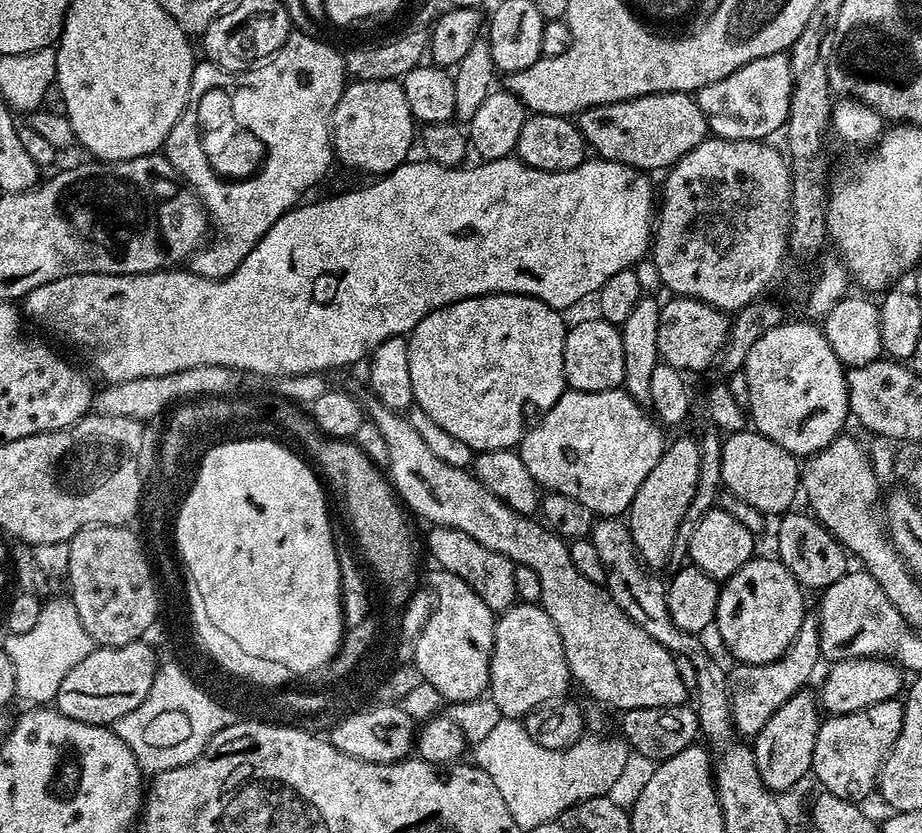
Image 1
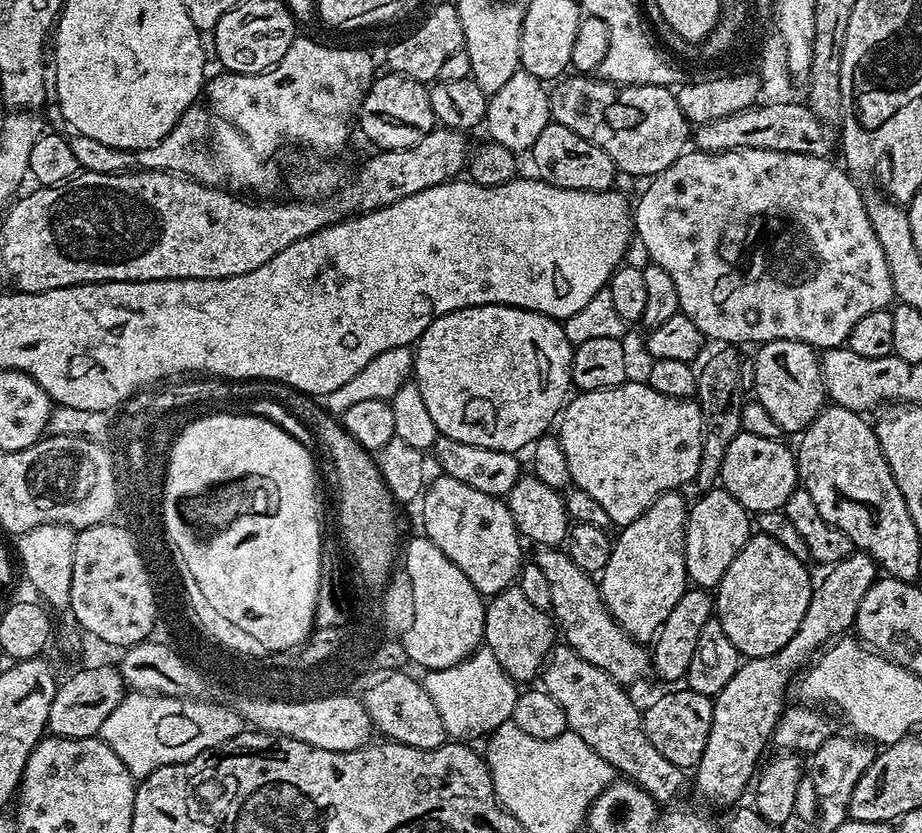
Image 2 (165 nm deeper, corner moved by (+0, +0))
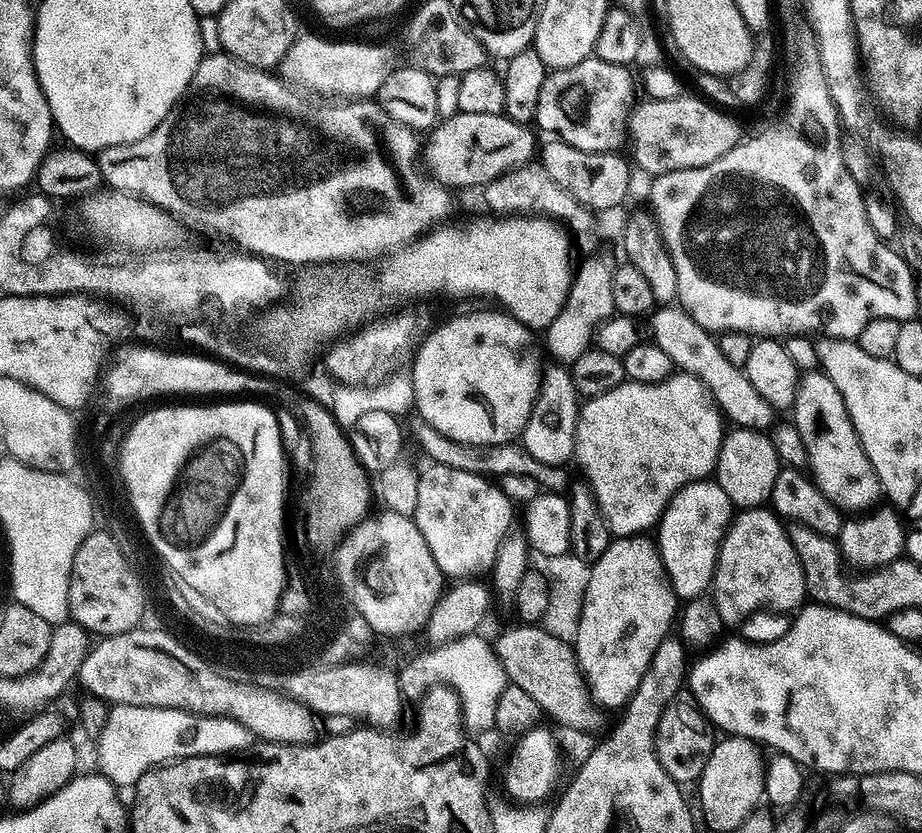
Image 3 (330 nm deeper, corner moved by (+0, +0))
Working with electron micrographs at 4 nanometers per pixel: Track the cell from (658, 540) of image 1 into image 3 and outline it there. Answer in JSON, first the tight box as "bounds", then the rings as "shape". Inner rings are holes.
{"bounds":[574,534,678,710],"shape":[[[641,534],[613,539],[606,546],[602,558],[591,565],[592,573],[582,602],[574,647],[576,661],[580,663],[584,679],[593,692],[593,699],[606,708],[608,706],[620,710],[627,705],[629,698],[638,690],[638,682],[642,682],[650,666],[650,658],[654,658],[654,650],[658,650],[665,636],[673,631],[674,621],[678,616],[677,594],[668,581],[657,541],[650,537],[651,535]]]}

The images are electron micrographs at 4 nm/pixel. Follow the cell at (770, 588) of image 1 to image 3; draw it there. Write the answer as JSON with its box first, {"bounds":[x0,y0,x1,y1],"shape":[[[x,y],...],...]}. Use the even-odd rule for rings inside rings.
{"bounds":[710,507,805,626],"shape":[[[771,507],[745,508],[735,513],[724,534],[724,540],[720,543],[720,557],[716,559],[716,574],[710,585],[710,596],[715,600],[718,614],[725,626],[740,624],[747,616],[752,616],[763,608],[769,608],[772,612],[791,613],[805,603],[804,567],[790,542],[785,521]]]}

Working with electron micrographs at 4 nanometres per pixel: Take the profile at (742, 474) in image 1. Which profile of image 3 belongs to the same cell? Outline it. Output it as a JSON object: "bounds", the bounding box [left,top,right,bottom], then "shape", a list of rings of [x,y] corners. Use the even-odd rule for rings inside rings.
{"bounds":[714,427,781,509],"shape":[[[733,427],[720,443],[714,479],[722,486],[722,490],[726,490],[737,509],[759,508],[771,501],[774,478],[778,478],[781,467],[771,439],[763,431]]]}

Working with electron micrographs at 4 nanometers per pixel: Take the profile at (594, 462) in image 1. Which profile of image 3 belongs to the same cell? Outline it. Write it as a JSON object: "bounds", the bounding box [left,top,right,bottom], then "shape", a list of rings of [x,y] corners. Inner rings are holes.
{"bounds":[574,371,726,538],"shape":[[[681,371],[657,384],[625,382],[585,399],[579,405],[574,460],[580,463],[588,479],[585,480],[587,487],[596,497],[609,533],[619,538],[638,536],[655,529],[660,523],[660,515],[678,490],[696,480],[711,477],[720,443],[726,435],[723,423],[721,410],[708,387],[698,378]]]}

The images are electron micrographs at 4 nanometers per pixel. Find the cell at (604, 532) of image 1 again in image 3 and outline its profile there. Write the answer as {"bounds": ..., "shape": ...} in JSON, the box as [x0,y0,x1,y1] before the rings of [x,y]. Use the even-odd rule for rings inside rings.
{"bounds":[412,419,572,494],"shape":[[[413,419],[412,432],[423,452],[435,464],[450,466],[451,469],[466,470],[467,473],[478,473],[480,476],[501,478],[508,474],[530,476],[537,482],[539,489],[553,494],[567,493],[572,486],[568,468],[564,466],[548,465],[535,460],[519,443],[511,444],[470,444],[454,442],[446,438],[440,431],[434,430],[424,420]]]}

